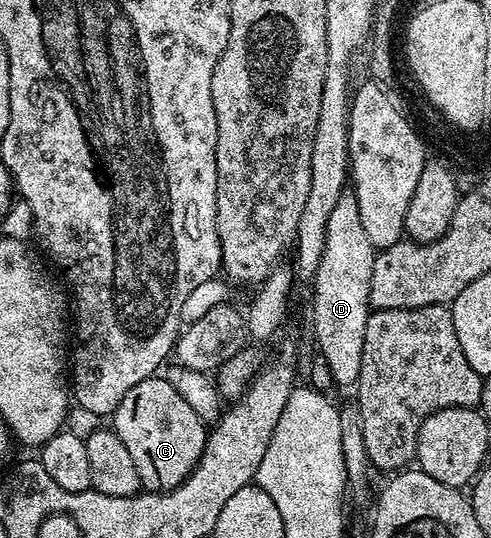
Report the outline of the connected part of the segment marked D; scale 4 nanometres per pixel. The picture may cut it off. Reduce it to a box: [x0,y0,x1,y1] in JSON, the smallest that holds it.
[310,192,378,387]

